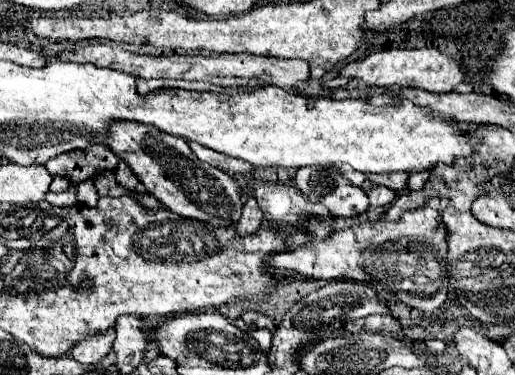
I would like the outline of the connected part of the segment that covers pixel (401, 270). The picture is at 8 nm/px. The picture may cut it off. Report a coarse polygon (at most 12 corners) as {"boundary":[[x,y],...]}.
{"boundary":[[444,199],[332,231],[268,263],[374,287],[446,299]]}

